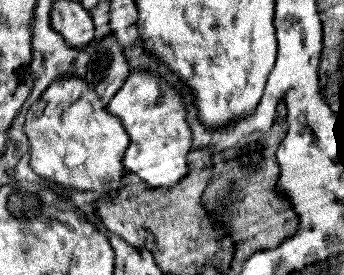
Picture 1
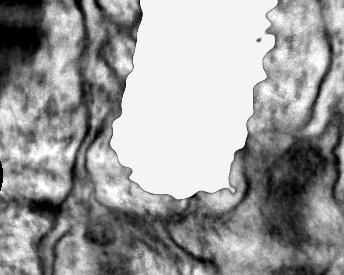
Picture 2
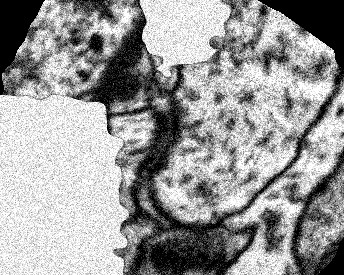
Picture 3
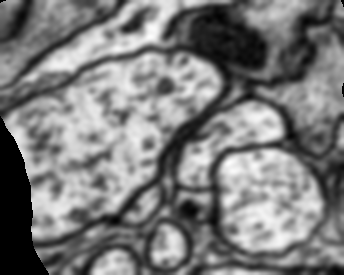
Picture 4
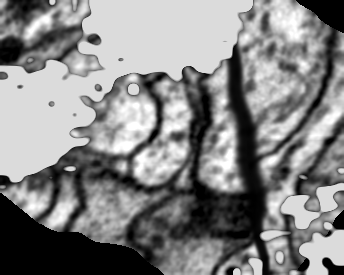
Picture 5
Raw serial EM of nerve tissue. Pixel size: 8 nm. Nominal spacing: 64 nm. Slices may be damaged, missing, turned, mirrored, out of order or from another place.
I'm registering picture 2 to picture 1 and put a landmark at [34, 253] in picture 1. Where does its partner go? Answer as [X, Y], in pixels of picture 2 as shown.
[120, 271]

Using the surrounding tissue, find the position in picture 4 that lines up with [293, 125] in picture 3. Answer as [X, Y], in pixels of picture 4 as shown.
[66, 93]

